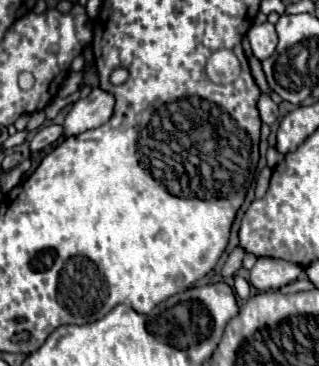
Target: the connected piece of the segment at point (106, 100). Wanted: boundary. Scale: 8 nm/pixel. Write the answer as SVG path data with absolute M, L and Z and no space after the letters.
M94 88L86 98L78 100L68 112L64 120L66 136L76 136L80 132L102 126L106 120L110 120L112 110L114 110L114 94L102 88Z

